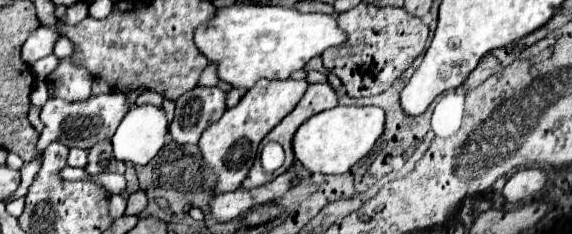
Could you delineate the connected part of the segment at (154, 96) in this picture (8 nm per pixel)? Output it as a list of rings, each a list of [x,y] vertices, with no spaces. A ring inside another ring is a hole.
[[[142,91],[140,95],[138,95],[138,99],[136,99],[136,103],[138,105],[144,105],[144,103],[150,103],[150,105],[158,105],[158,107],[162,107],[162,95],[158,95],[158,93],[152,93],[152,91]]]

